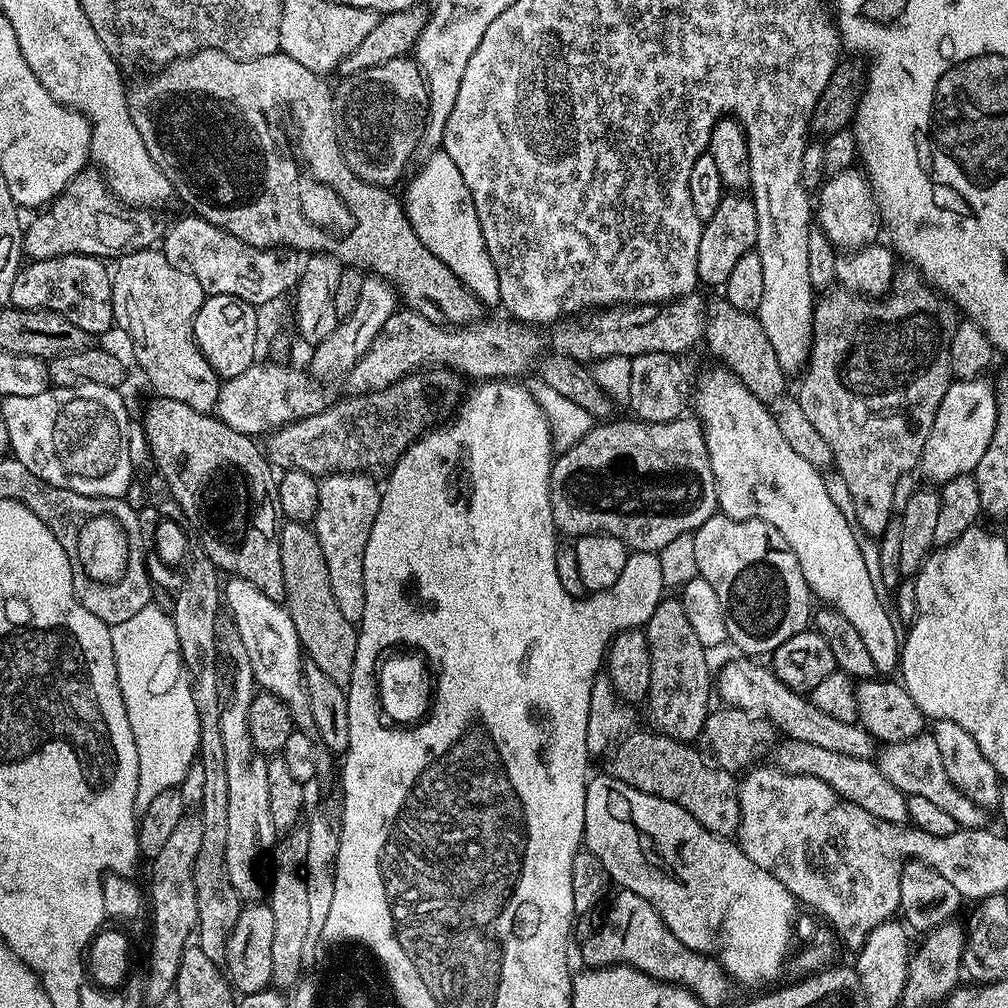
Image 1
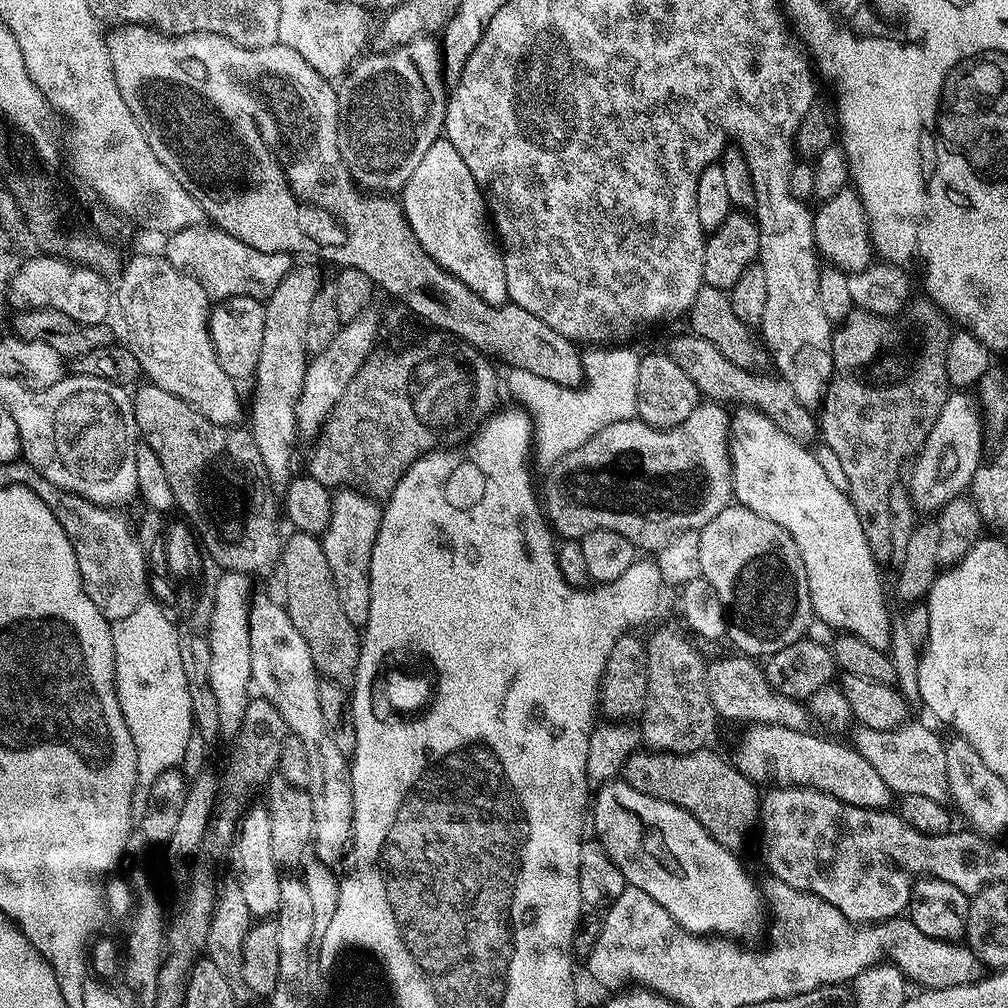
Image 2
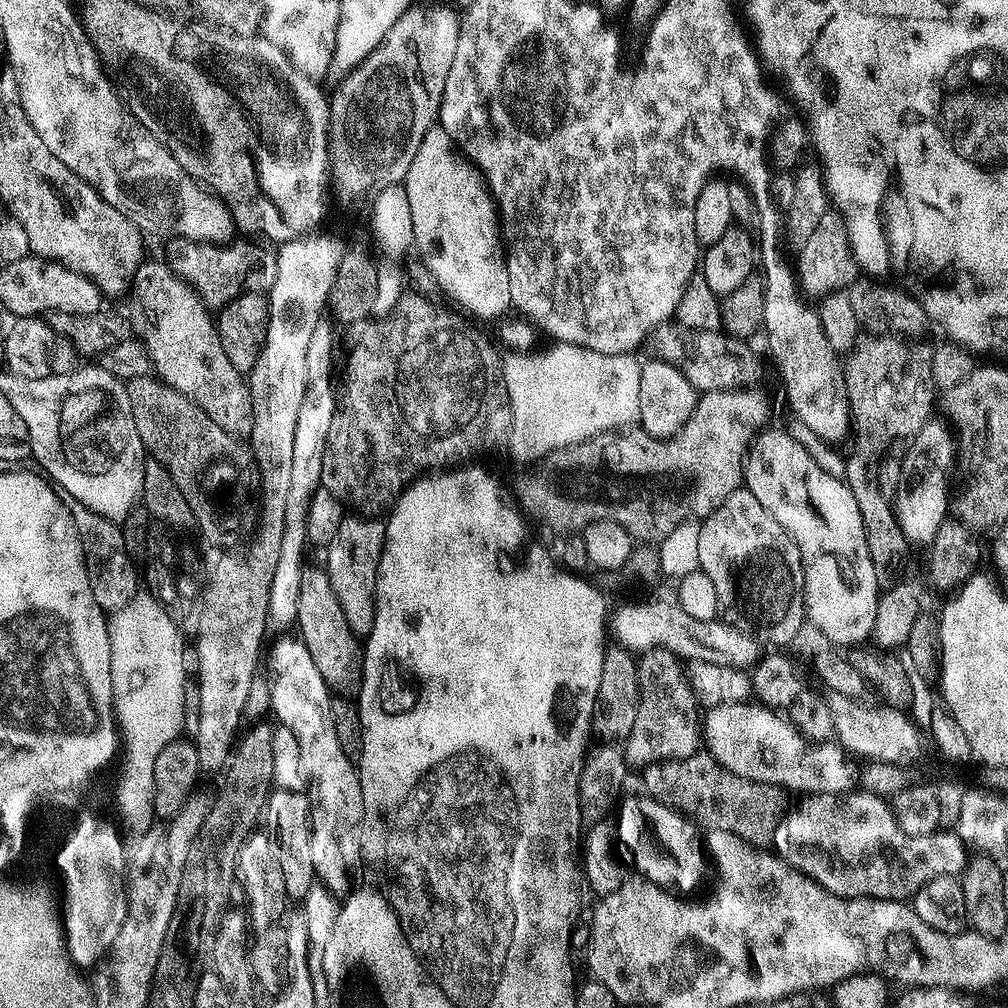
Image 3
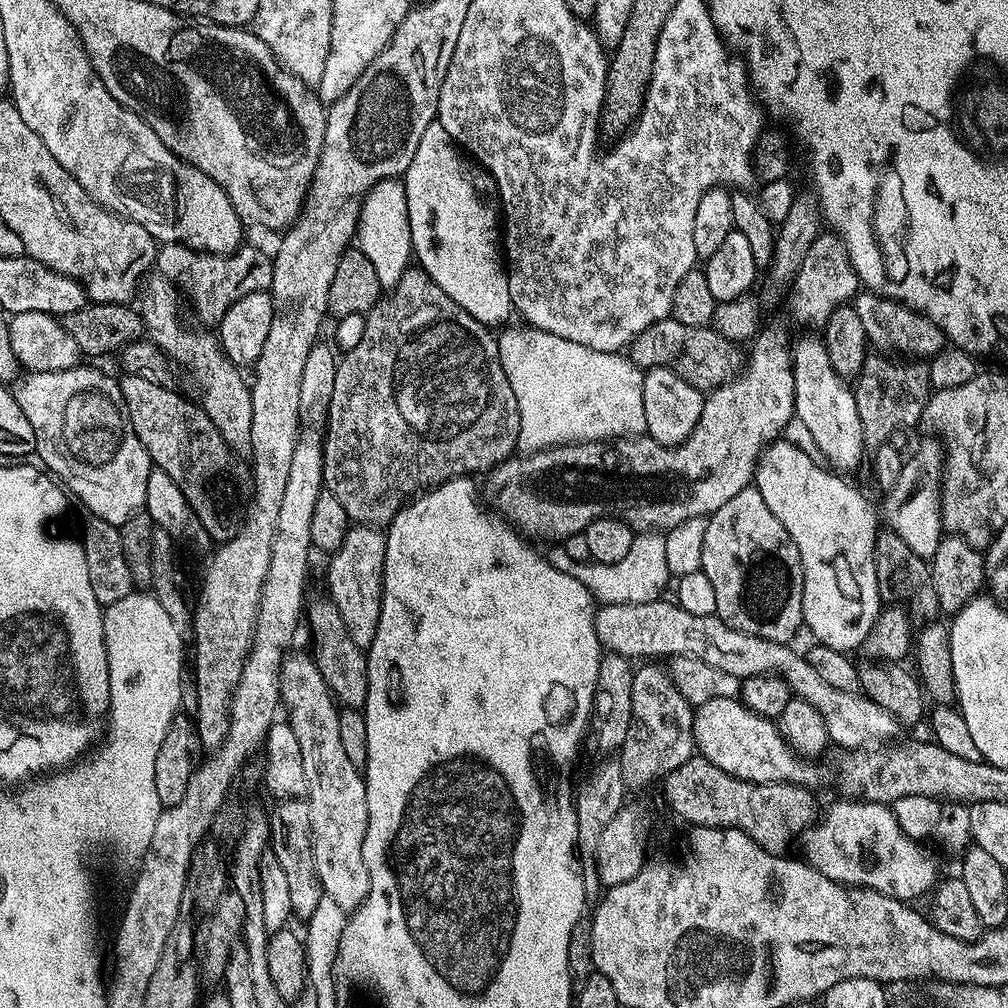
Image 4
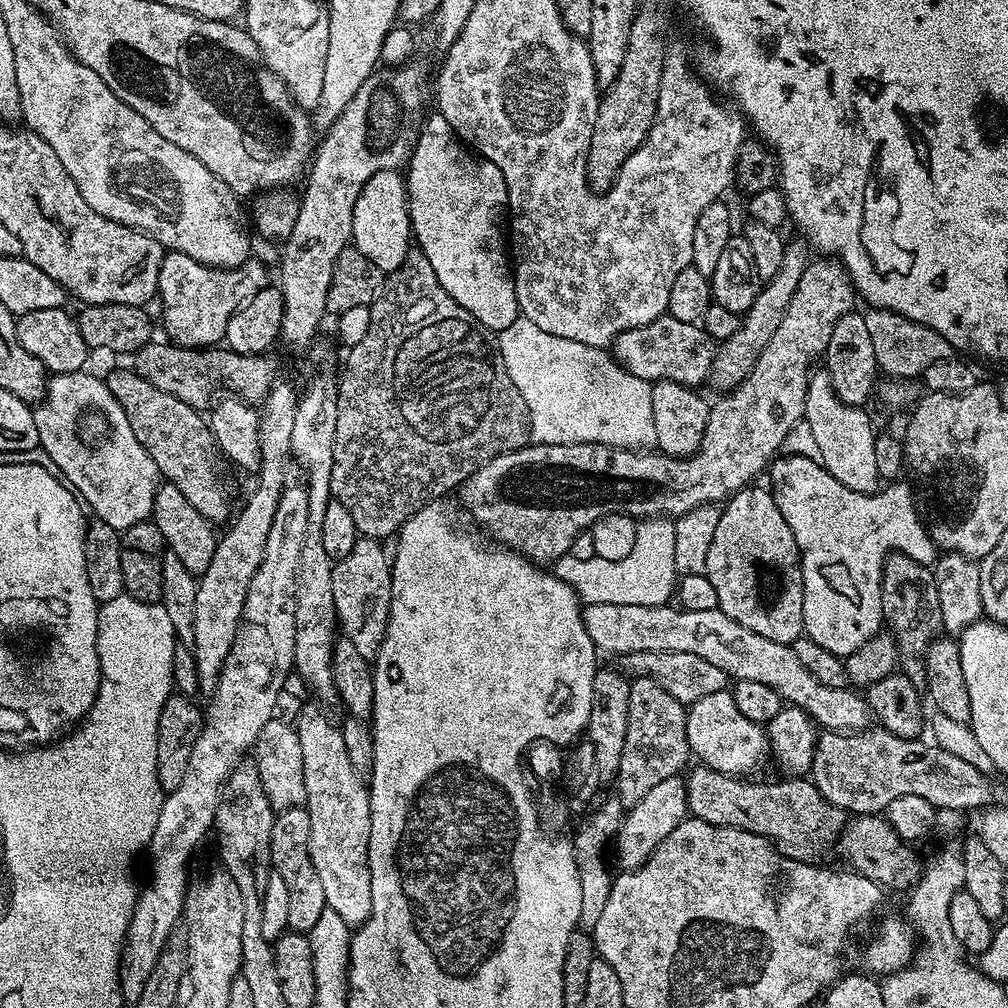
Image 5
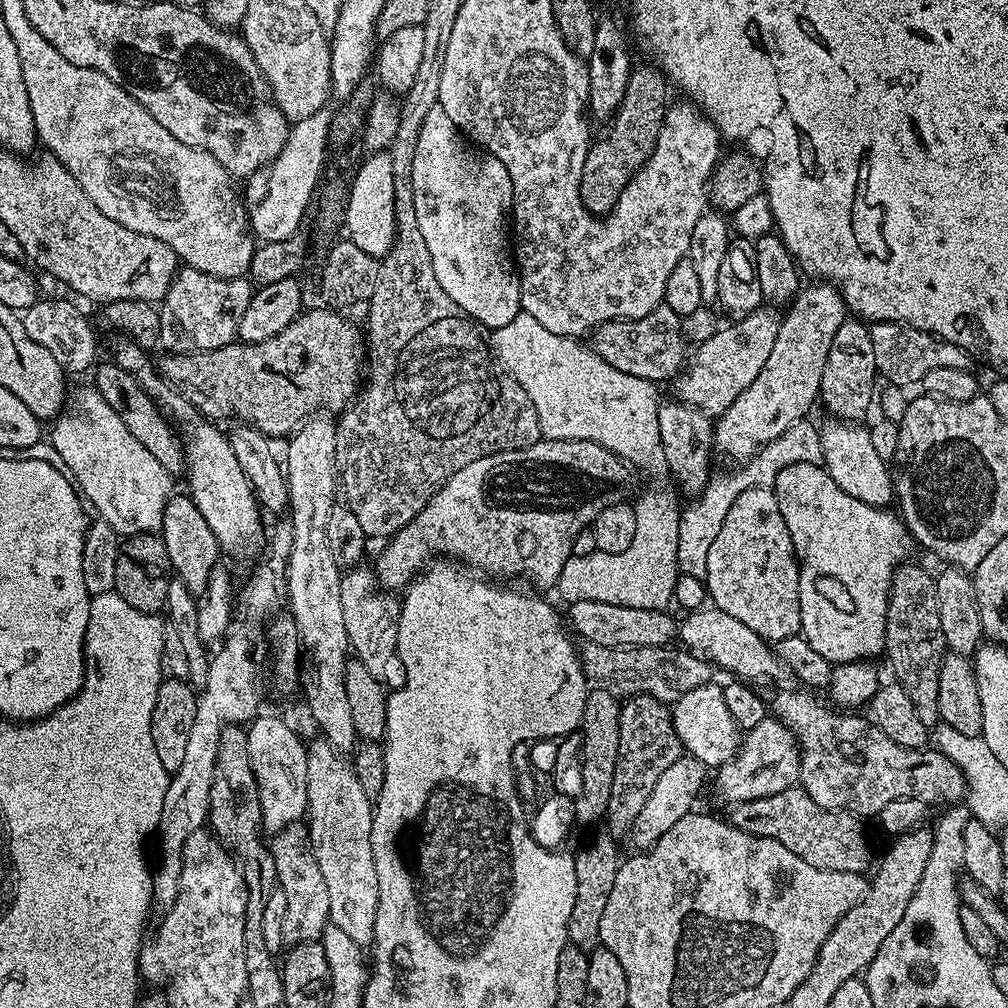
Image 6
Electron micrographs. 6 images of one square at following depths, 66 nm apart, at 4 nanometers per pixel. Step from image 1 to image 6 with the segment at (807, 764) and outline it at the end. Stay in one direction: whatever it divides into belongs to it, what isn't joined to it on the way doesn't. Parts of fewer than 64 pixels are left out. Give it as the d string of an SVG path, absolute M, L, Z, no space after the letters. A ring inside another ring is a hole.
M719 683L703 684L690 694L682 694L675 704L671 705L672 721L680 747L687 755L698 758L705 769L719 770L726 762L736 757L736 751L742 741L742 730L730 718L730 710L726 706L723 687Z

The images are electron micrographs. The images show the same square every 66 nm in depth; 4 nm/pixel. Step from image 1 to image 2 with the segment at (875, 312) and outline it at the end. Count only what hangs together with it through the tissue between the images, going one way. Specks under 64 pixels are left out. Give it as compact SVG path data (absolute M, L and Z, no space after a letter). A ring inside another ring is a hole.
M913 303L895 316L874 316L863 310L853 310L849 316L845 316L832 334L832 378L826 385L818 408L819 435L823 443L834 450L834 457L843 467L849 483L847 495L858 514L858 526L862 526L872 556L880 566L887 565L891 558L890 488L898 483L899 476L896 475L904 460L905 464L911 461L926 434L930 434L930 426L934 426L950 395L946 346L953 329L945 313L931 303L923 303Z

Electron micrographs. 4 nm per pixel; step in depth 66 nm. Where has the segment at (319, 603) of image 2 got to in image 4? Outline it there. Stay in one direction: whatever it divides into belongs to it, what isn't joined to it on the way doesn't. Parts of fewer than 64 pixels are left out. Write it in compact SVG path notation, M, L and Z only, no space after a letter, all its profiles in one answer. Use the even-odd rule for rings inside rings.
M331 602L324 604L309 603L306 608L306 628L312 631L316 642L314 659L318 670L324 675L328 691L343 707L363 709L368 693L368 658L365 649L359 648L338 614L338 606Z

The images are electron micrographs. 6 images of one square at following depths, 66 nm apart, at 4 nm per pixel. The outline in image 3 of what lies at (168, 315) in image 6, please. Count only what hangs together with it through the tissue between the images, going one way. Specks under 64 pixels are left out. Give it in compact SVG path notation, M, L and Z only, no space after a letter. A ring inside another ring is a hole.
M173 239L168 248L168 257L166 263L177 276L181 276L187 284L195 288L196 293L200 295L200 301L209 310L219 310L228 304L234 298L238 298L243 292L267 293L268 287L274 282L276 273L276 257L270 251L259 248L259 243L244 242L248 244L236 244L229 242L227 244L199 244L193 240Z

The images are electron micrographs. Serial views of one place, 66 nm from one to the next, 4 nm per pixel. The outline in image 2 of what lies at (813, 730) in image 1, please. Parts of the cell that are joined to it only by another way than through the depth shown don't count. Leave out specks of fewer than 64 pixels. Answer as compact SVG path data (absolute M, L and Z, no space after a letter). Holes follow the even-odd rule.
M743 654L724 656L707 665L704 670L706 690L710 694L710 702L714 706L717 717L728 720L745 720L745 725L774 724L786 726L799 732L809 731L810 713L807 703L786 698L786 694L778 694L774 686L766 678L763 667L755 659Z

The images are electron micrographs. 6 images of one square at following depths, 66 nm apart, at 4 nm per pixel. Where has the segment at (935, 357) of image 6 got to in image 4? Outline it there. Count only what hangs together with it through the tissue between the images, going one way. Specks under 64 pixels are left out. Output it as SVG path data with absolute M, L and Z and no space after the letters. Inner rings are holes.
M864 290L855 297L854 307L858 319L862 322L862 330L866 330L869 345L881 353L911 358L916 362L927 362L946 346L944 329L930 322L930 318L926 318L923 312L915 312L913 308L899 304L897 300L890 300L886 296L878 296L875 292Z

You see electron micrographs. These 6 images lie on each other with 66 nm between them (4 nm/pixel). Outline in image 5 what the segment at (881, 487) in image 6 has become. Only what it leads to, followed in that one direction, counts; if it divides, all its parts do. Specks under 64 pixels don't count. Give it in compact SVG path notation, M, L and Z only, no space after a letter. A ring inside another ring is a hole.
M813 371L809 375L804 420L810 424L815 443L821 451L820 463L831 476L842 482L842 486L871 494L881 487L882 479L874 462L877 433L872 432L872 420L864 411L863 407L842 402L838 394L834 394L827 371Z

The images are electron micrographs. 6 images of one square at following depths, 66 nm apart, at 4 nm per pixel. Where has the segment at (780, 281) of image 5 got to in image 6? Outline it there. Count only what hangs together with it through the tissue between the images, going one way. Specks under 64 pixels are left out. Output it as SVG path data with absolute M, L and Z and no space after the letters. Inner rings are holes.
M762 306L741 320L728 322L725 328L724 325L717 327L711 338L699 341L697 348L700 349L691 353L686 370L676 376L675 399L713 418L730 410L734 398L738 398L738 394L758 378L762 366L766 366L766 358L770 358L770 350L774 350L774 338L778 338L781 319L775 307Z

